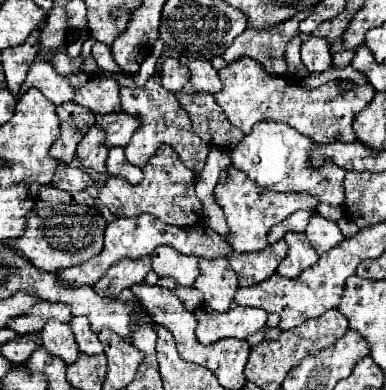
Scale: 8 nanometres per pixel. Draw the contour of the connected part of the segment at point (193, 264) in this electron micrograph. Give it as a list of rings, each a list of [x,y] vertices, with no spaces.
[[[159,246],[151,254],[153,270],[159,276],[171,276],[179,286],[193,286],[199,276],[199,264],[195,256],[183,256],[173,246]]]

